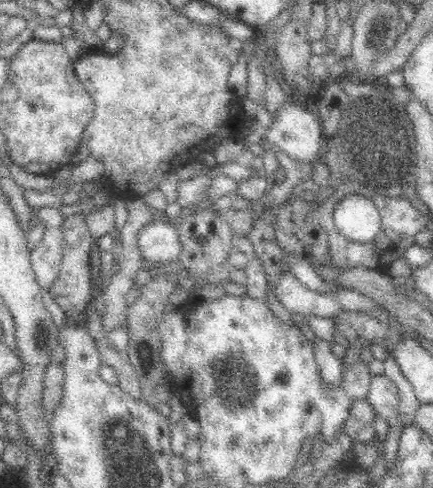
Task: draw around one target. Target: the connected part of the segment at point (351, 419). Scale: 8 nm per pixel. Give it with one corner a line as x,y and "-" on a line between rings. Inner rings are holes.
366,399
355,400
351,404
350,414
343,424
342,431
351,438
352,443
368,443
376,436
374,409

